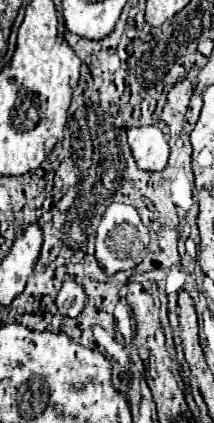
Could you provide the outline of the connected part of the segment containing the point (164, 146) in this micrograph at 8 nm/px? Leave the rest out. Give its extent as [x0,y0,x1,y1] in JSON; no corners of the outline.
[127,127,169,171]

